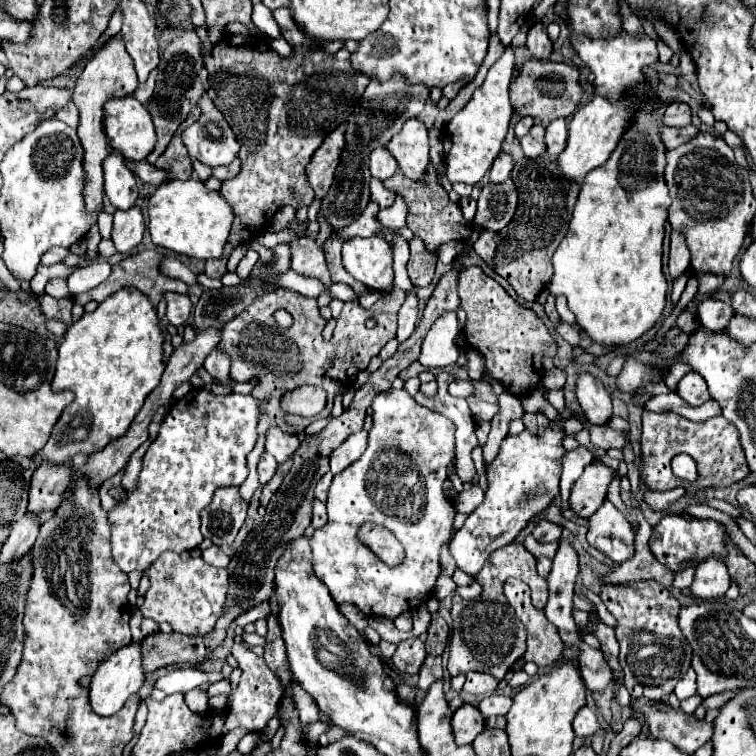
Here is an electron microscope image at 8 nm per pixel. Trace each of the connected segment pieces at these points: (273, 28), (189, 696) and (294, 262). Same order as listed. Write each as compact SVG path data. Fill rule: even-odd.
M255 4L253 6L253 24L261 30L261 34L265 36L271 36L271 38L277 38L281 36L281 30L273 18L273 12L265 6L265 4Z
M195 688L191 692L185 694L185 704L191 708L191 712L197 712L197 714L203 714L207 710L207 692Z
M301 236L299 240L291 242L291 270L305 276L313 276L321 280L327 288L333 284L325 264L323 248L317 246L311 236Z

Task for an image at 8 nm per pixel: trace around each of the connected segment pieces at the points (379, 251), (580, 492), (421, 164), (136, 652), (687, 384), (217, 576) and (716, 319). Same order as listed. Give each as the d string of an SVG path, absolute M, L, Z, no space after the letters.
M383 236L349 238L343 244L343 266L369 290L387 292L393 286L391 244Z
M591 462L589 466L585 466L583 476L571 488L571 510L581 518L589 518L595 510L599 510L599 506L605 502L613 476L615 470L611 470L603 462Z
M409 118L403 124L401 132L389 140L387 150L395 156L401 172L407 178L415 182L425 180L425 172L431 160L429 160L429 136L423 122L419 122L417 118Z
M131 642L123 648L119 648L115 654L111 654L95 672L93 680L91 680L91 692L89 692L89 702L93 706L93 710L99 716L111 716L115 712L119 712L125 704L125 700L133 694L139 692L139 688L145 682L145 672L141 666L141 642Z
M687 372L679 384L677 384L677 394L691 406L701 406L703 402L709 400L709 392L705 388L705 380L695 374L695 372Z
M167 550L157 560L153 560L145 572L151 582L145 602L139 608L145 618L153 618L159 624L169 622L175 632L189 636L205 636L213 630L213 624L221 616L221 608L227 600L229 574L225 568L215 568L203 558L181 560L177 552Z
M704 298L697 302L697 318L709 330L725 330L732 316L731 306L719 299Z

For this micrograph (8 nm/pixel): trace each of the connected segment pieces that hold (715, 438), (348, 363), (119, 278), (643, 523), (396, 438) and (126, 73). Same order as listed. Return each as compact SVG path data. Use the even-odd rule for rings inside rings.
M643 414L643 480L651 490L671 490L683 486L687 492L697 492L707 486L731 486L747 478L749 466L737 436L737 428L733 428L723 416L709 418L705 422L691 422L679 414ZM677 454L689 454L697 464L697 480L687 482L677 478L671 472L671 460Z
M393 288L389 294L381 296L368 310L363 308L359 302L345 304L343 310L341 310L341 316L337 320L333 338L329 342L323 340L323 328L325 328L327 322L317 314L317 300L301 296L295 290L273 290L271 294L265 294L265 302L257 300L245 310L245 318L249 314L249 320L247 320L249 324L245 322L245 324L239 324L237 328L227 326L219 346L231 356L231 380L233 382L251 382L253 384L253 396L259 402L267 398L267 408L263 408L263 416L259 418L259 424L257 424L259 440L257 440L257 446L253 448L253 452L249 454L249 460L247 460L249 476L241 484L241 496L247 502L251 500L253 492L259 488L257 464L259 464L261 454L265 452L263 444L265 444L267 430L273 428L273 426L279 426L285 432L299 434L311 422L315 422L319 418L329 418L331 408L333 408L333 400L339 392L337 386L339 384L349 386L357 378L357 374L367 368L369 360L373 356L377 356L381 352L381 348L391 338L395 338L397 312L399 312L403 300L405 300L405 292L399 290L399 288ZM281 308L287 310L293 316L293 326L291 328L283 330L275 322L273 314L275 314L275 310L281 310ZM369 316L377 318L377 326L373 330L365 328L365 320ZM305 384L323 386L327 390L329 398L327 398L327 406L321 412L321 416L303 418L303 416L287 414L279 408L279 402L281 402L285 392L291 392L291 390L295 390L299 386L305 386Z
M143 250L143 252L137 252L129 258L113 264L109 278L103 284L99 284L97 288L93 288L91 292L75 296L75 302L79 302L79 304L85 304L89 300L103 302L109 294L124 287L135 286L143 294L147 294L153 304L157 304L161 300L161 294L163 294L163 290L157 284L183 284L181 280L179 282L169 280L167 276L163 276L159 272L161 258L163 256L157 250Z
M641 512L637 514L637 522L639 522L639 530L635 536L637 554L633 554L633 560L619 564L615 570L605 574L601 578L601 584L631 584L631 582L639 582L639 580L655 580L669 590L675 576L673 576L673 572L665 572L665 568L661 568L661 564L657 564L657 558L653 556L653 552L649 548L651 526L647 524L647 520L643 518Z
M389 390L389 392L381 392L379 396L375 396L375 400L373 400L373 428L371 428L371 432L369 432L369 446L367 446L367 450L363 452L363 456L361 456L357 462L353 462L353 464L347 466L343 472L339 472L339 474L333 476L333 482L331 482L331 486L329 486L329 496L327 496L327 502L325 502L329 520L327 520L327 524L325 524L323 528L317 528L317 530L313 532L313 536L311 536L311 540L309 540L311 550L313 550L313 570L315 570L317 578L329 588L329 594L331 594L331 598L333 598L337 604L345 604L345 602L347 602L347 604L357 606L365 616L383 616L383 618L395 620L399 614L409 612L409 610L421 606L423 602L427 602L427 600L431 598L431 594L433 594L433 590L435 590L435 582L437 582L437 578L439 578L439 574L441 574L441 546L443 546L443 544L449 544L449 540L453 538L453 532L455 532L455 528L453 528L455 508L453 508L453 504L445 498L445 492L443 492L443 482L447 480L447 464L449 464L453 458L455 458L455 428L453 428L453 424L451 424L449 418L445 418L445 416L441 416L441 414L437 414L437 412L431 412L431 410L427 410L425 406L417 404L417 402L413 400L413 396L407 394L407 390ZM363 522L381 524L381 526L389 528L389 530L395 534L395 538L403 544L403 550L405 550L405 558L403 558L403 562L401 562L399 566L389 568L387 564L383 564L383 562L357 538L357 530L359 530L359 526L361 526Z
M119 38L109 40L83 68L81 76L77 78L75 90L73 90L73 104L77 104L79 110L79 126L77 134L81 138L83 146L83 198L85 198L85 210L97 212L103 206L103 160L111 154L111 146L107 142L105 130L103 130L103 104L113 98L123 98L133 94L139 80L133 68L133 60L129 60L129 54L125 52L125 44L121 44Z

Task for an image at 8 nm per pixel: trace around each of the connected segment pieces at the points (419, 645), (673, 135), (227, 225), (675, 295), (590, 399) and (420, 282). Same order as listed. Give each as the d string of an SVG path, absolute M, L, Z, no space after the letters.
M409 638L403 640L397 646L397 652L391 658L391 664L395 670L407 674L407 676L417 676L421 670L421 664L425 660L425 644L419 638Z
M689 124L685 128L669 128L669 126L661 126L661 140L665 144L667 150L677 148L679 144L687 144L689 140L693 140L693 136L697 136L699 128Z
M167 180L157 186L155 194L149 198L149 234L155 246L173 250L177 254L209 260L221 258L225 240L229 236L233 222L233 210L219 192L207 190L201 180Z
M683 272L679 278L675 278L673 280L673 290L671 290L671 300L673 300L673 304L677 304L677 300L679 300L679 296L681 296L681 292L685 290L685 284L687 284L687 274Z
M579 374L577 398L583 408L585 418L593 426L605 426L611 420L611 396L605 386L591 374Z
M417 238L409 242L409 248L411 248L411 258L407 262L407 272L409 272L411 282L415 286L429 286L435 274L437 256L429 252Z

